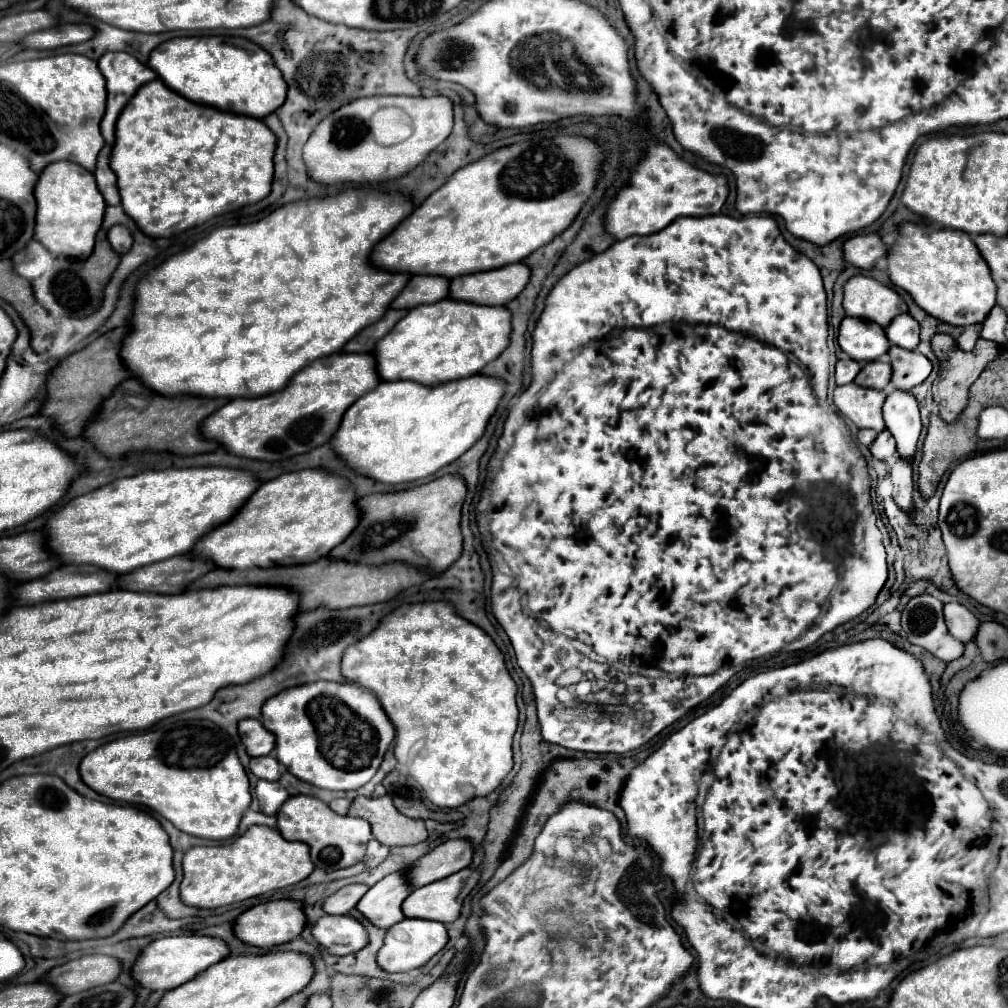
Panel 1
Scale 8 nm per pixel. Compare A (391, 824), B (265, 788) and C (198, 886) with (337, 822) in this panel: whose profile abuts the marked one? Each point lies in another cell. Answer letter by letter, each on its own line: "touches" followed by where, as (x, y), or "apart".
A: touches (365, 820)
B: touches (281, 806)
C: touches (297, 841)

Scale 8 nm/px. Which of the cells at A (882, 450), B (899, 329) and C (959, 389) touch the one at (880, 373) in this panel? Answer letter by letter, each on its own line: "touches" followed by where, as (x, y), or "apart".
A: apart
B: apart
C: apart

